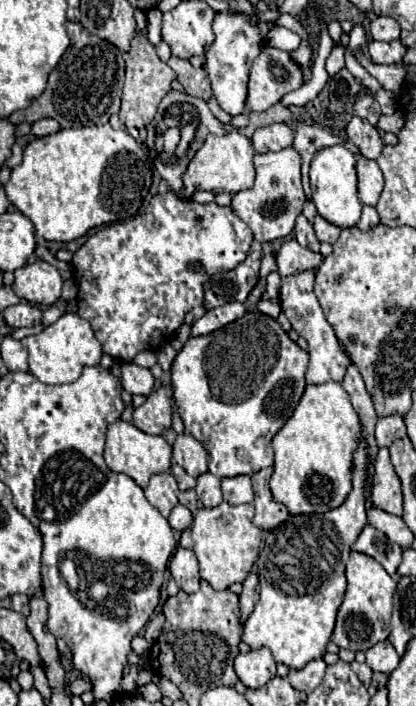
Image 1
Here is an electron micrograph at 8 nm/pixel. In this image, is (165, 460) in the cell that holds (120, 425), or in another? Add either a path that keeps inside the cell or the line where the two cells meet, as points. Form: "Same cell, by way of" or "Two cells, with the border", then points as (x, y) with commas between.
Same cell, by way of (157, 448)

